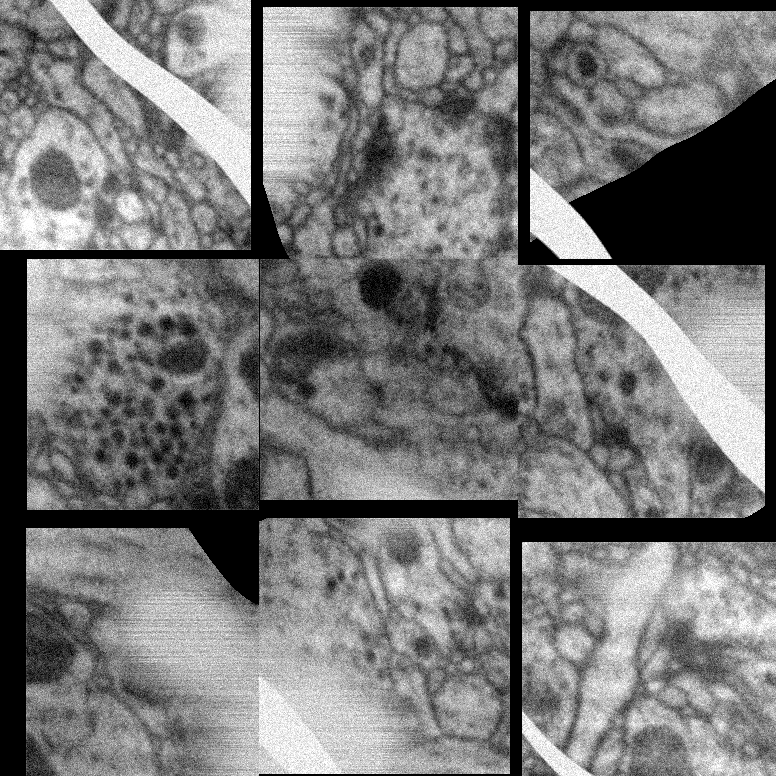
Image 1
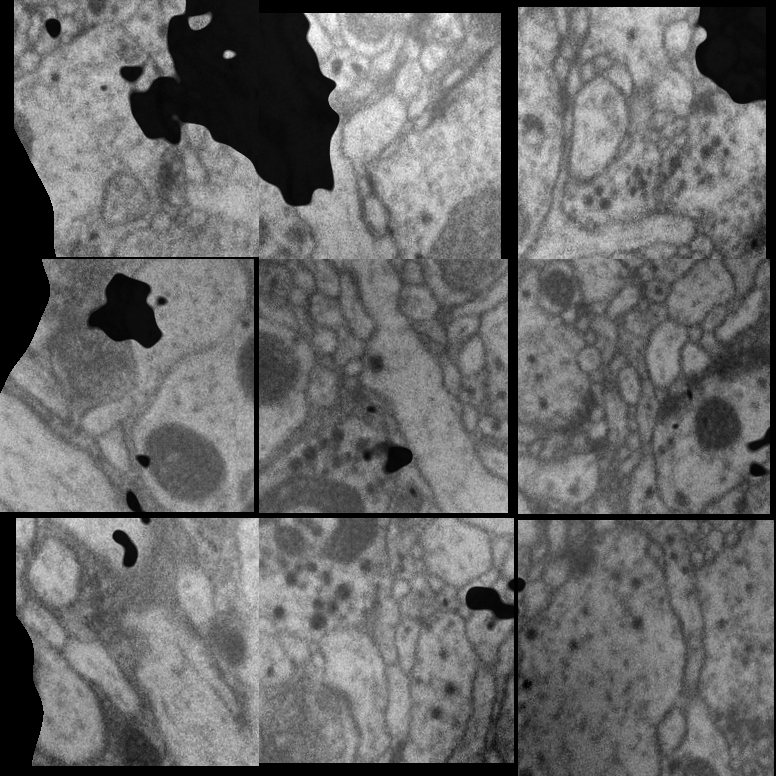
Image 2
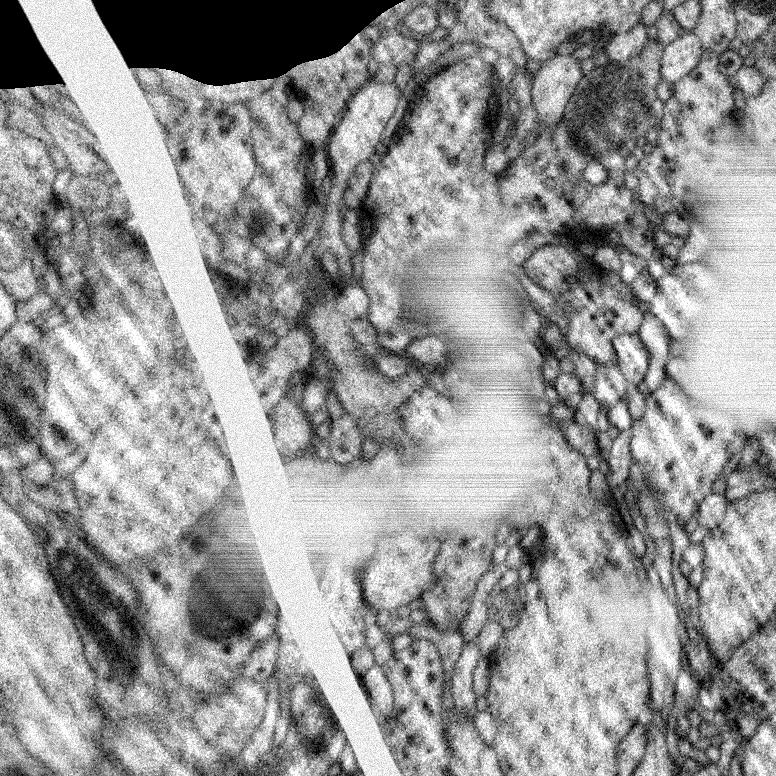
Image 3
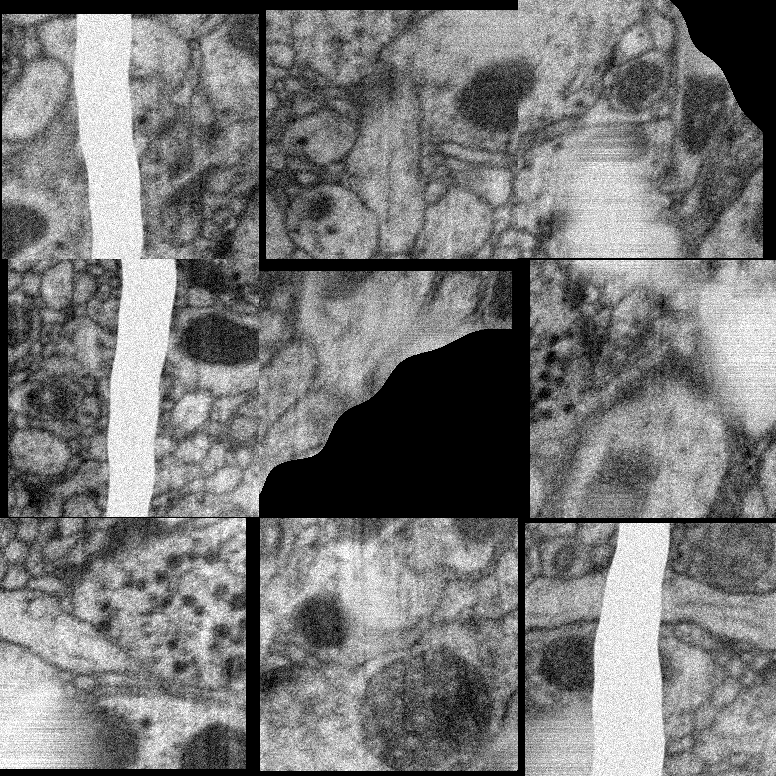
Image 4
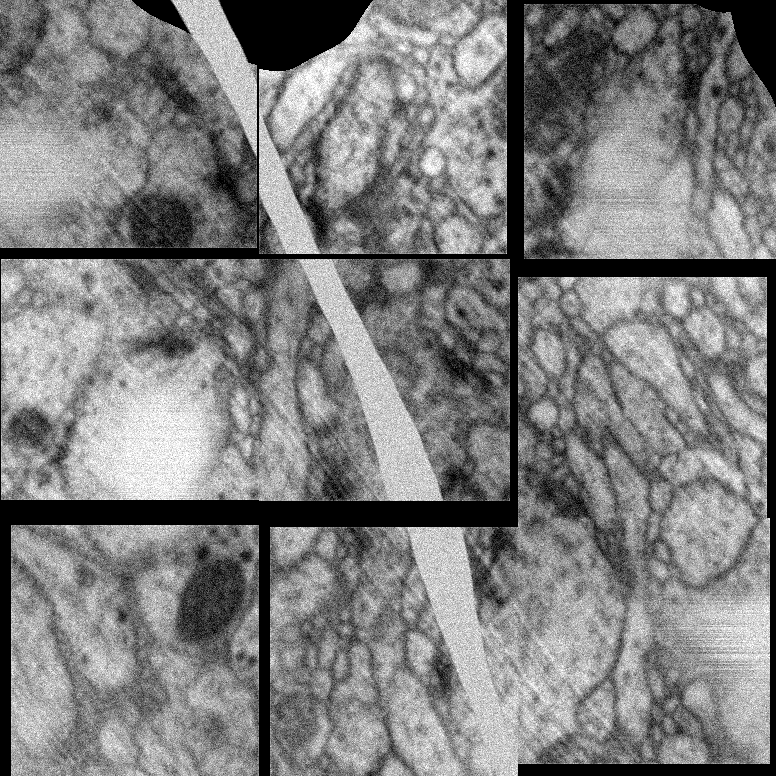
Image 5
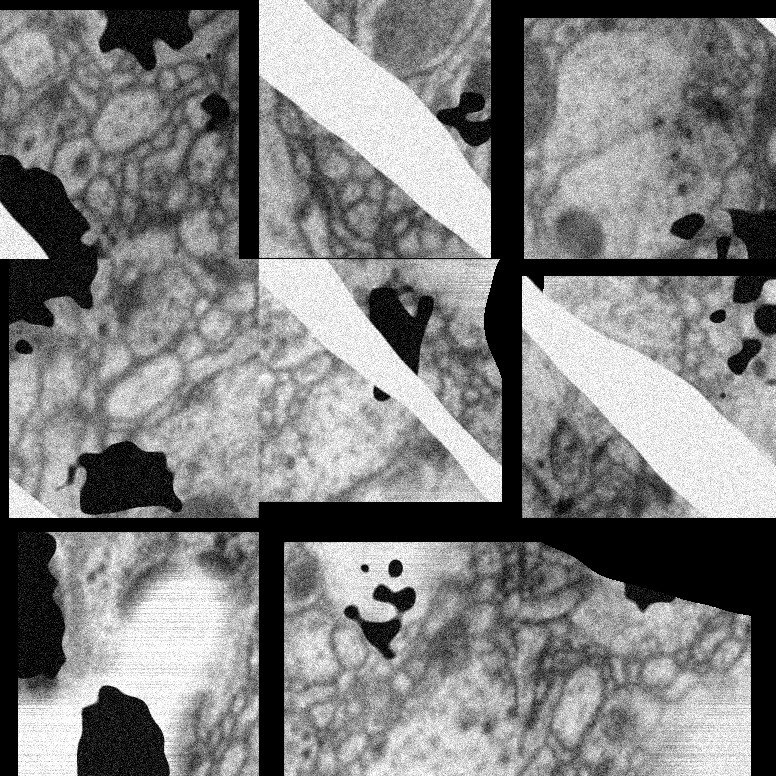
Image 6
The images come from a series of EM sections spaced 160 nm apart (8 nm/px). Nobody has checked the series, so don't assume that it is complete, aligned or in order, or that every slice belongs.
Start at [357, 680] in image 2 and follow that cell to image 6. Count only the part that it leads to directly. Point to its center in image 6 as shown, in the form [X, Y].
[223, 670]

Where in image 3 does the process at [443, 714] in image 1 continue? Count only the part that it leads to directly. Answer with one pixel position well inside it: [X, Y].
[399, 575]

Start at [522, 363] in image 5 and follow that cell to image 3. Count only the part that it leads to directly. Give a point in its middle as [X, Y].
[611, 387]

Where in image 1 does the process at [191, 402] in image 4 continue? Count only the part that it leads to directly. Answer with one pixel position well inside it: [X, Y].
[126, 204]

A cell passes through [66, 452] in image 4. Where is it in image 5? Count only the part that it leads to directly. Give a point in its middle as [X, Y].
[610, 296]

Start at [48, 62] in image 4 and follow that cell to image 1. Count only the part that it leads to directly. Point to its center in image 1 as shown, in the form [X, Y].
[625, 58]

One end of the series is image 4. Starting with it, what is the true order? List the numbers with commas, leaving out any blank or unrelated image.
4, 1, 2, 6, 3, 5

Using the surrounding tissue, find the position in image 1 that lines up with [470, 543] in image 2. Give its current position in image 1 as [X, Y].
[477, 726]

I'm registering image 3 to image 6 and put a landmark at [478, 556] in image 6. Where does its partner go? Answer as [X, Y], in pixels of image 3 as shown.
[570, 449]

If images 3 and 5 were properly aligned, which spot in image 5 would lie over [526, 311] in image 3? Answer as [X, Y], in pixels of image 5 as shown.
[449, 293]

